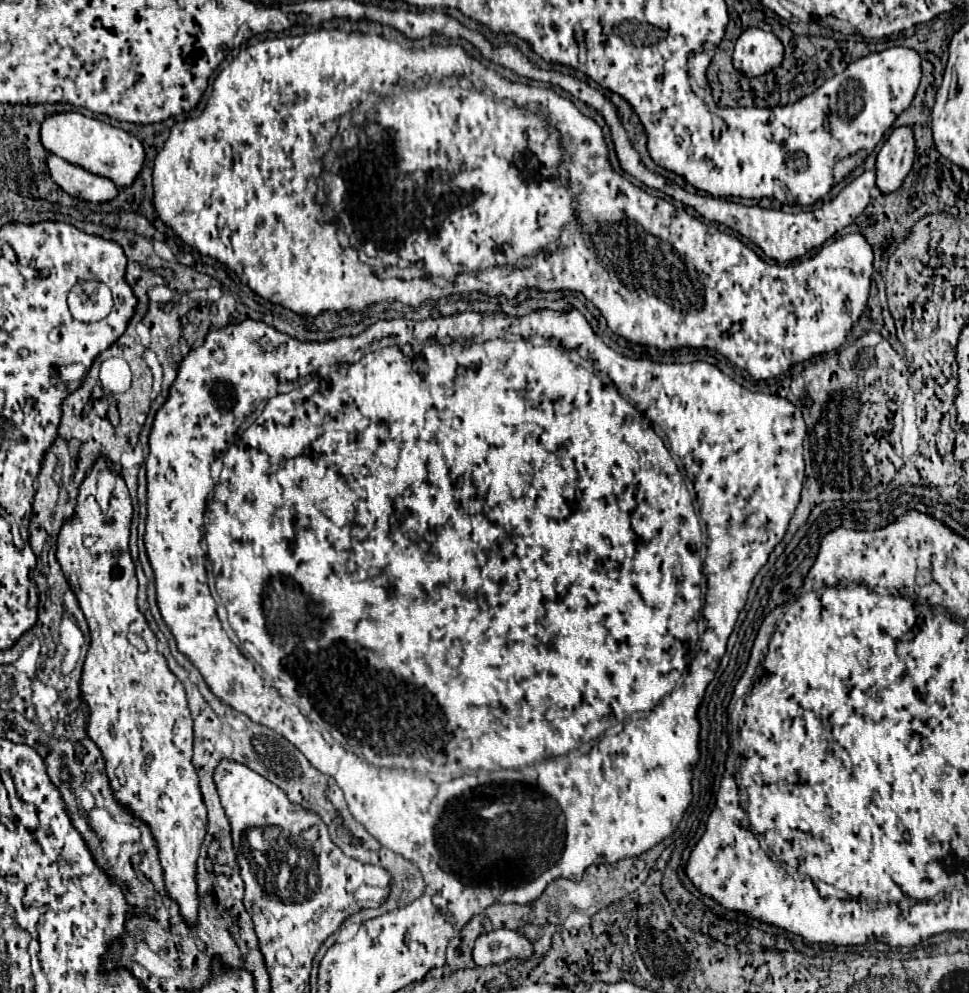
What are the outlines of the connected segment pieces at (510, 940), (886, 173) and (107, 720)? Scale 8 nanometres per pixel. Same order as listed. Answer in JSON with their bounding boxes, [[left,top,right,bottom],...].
[[472,929,534,965],[876,125,916,193],[56,467,206,927]]

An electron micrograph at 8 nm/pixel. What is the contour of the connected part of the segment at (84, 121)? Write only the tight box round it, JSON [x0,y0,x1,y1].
[40,111,144,187]

